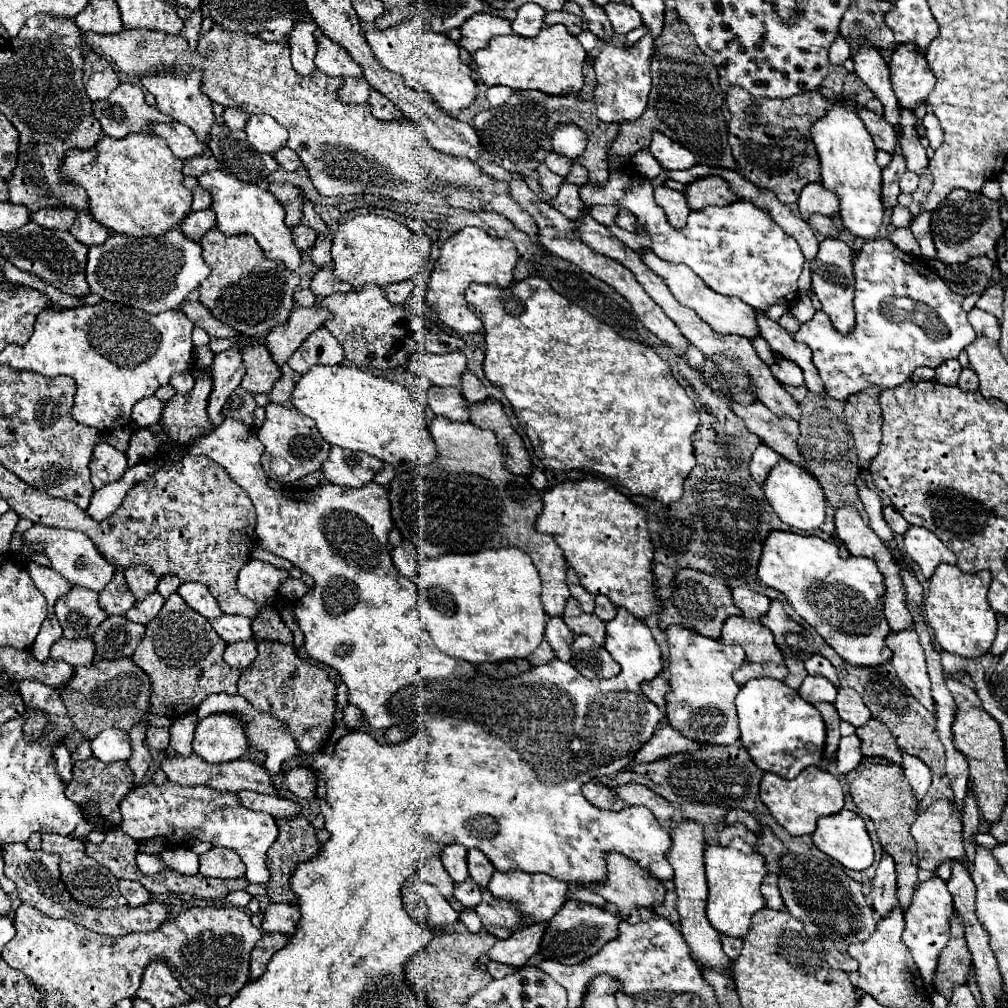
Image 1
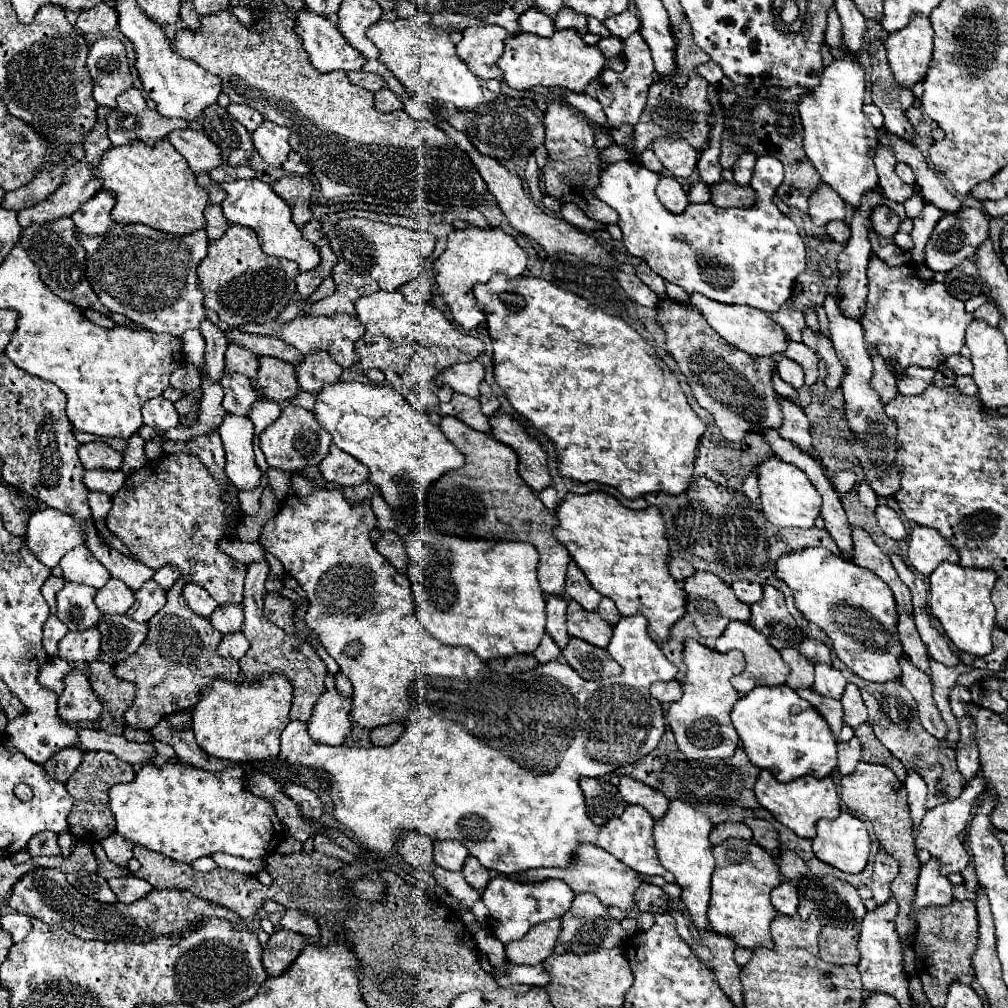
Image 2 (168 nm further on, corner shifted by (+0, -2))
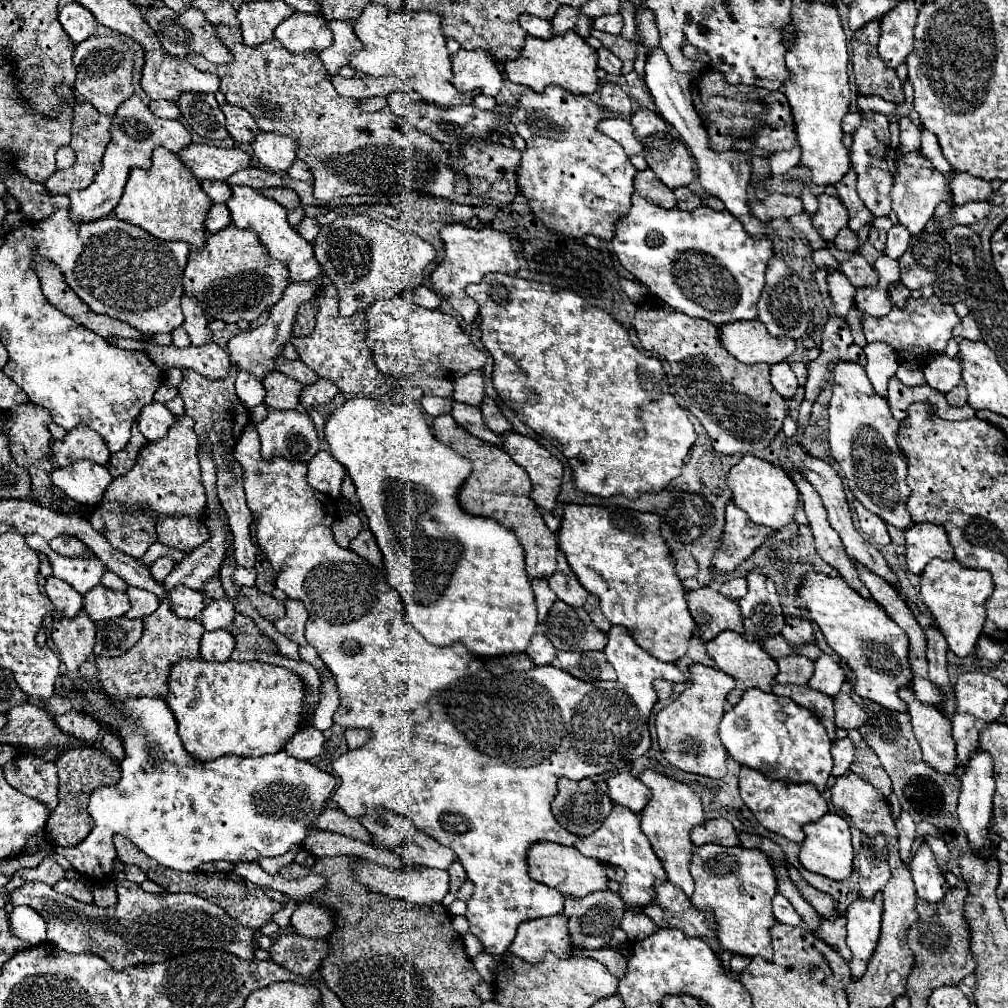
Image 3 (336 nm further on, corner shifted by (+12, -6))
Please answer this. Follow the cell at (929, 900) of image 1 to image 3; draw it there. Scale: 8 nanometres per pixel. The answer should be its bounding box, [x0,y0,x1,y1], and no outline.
[910,843,948,903]

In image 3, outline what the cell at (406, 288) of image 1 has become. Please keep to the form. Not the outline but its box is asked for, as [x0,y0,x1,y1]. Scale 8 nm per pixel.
[412,287,440,309]

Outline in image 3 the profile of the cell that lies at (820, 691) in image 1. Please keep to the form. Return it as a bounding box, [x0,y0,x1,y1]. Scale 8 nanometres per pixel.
[810,655,846,697]

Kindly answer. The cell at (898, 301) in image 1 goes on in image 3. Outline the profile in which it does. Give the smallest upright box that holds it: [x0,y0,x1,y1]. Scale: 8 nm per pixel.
[862,297,960,361]

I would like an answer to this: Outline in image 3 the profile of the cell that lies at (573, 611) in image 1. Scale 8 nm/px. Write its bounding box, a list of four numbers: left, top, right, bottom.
[544,601,608,651]

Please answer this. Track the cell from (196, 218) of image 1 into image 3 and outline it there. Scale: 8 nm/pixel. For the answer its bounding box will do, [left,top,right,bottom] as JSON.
[206,205,230,233]

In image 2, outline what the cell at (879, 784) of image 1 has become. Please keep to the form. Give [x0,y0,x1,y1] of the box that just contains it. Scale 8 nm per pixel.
[840,761,920,975]

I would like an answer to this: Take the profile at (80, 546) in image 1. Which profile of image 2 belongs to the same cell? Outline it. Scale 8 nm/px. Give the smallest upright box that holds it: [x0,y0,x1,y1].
[60,545,110,589]

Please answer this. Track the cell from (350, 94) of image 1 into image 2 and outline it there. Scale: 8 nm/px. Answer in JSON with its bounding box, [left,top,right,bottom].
[348,71,386,93]

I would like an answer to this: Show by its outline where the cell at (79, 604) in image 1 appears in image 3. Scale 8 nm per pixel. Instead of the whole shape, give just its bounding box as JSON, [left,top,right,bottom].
[44,577,82,619]

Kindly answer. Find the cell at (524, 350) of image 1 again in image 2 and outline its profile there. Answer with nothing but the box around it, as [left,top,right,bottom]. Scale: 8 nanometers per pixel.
[474,275,706,499]

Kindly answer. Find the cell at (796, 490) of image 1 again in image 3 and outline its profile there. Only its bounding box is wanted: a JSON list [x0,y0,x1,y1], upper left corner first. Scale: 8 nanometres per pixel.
[728,455,798,529]

